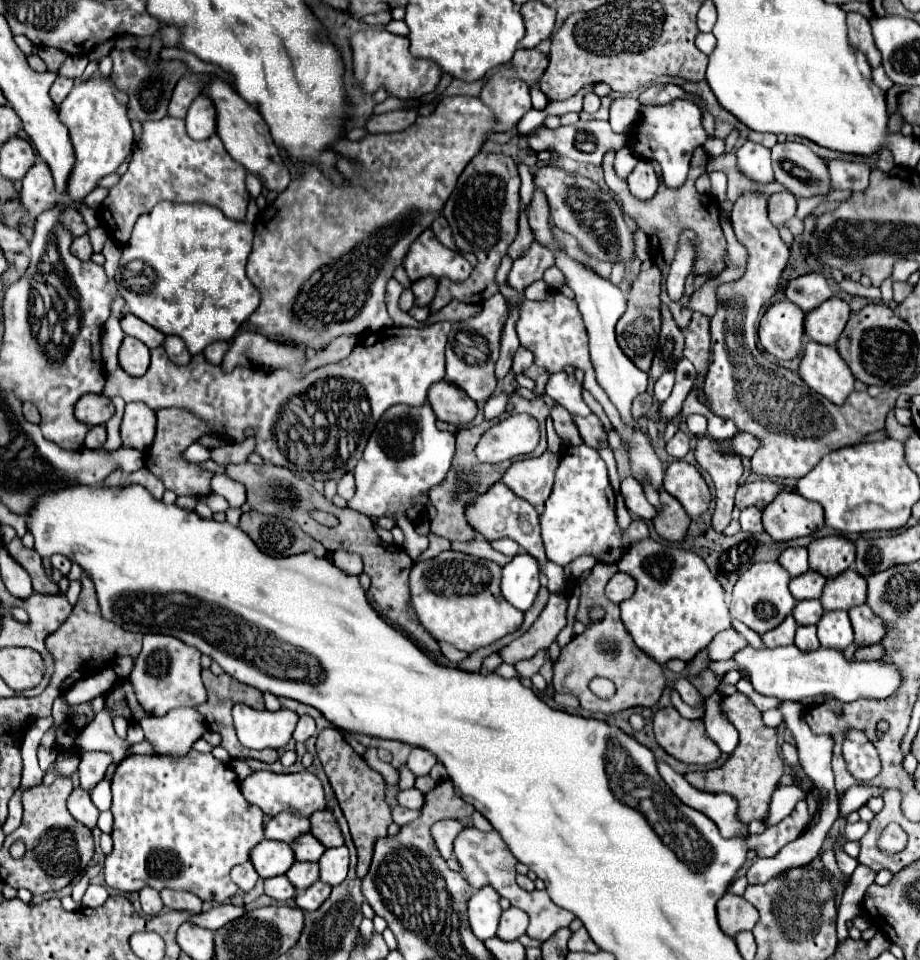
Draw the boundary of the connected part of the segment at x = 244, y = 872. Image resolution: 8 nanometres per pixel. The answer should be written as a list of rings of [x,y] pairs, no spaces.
[[[245,861],[245,863],[235,865],[235,867],[231,869],[231,879],[235,881],[235,885],[237,885],[241,891],[247,893],[247,891],[251,891],[251,889],[255,887],[259,875],[257,875],[257,871],[253,869],[251,861]]]

